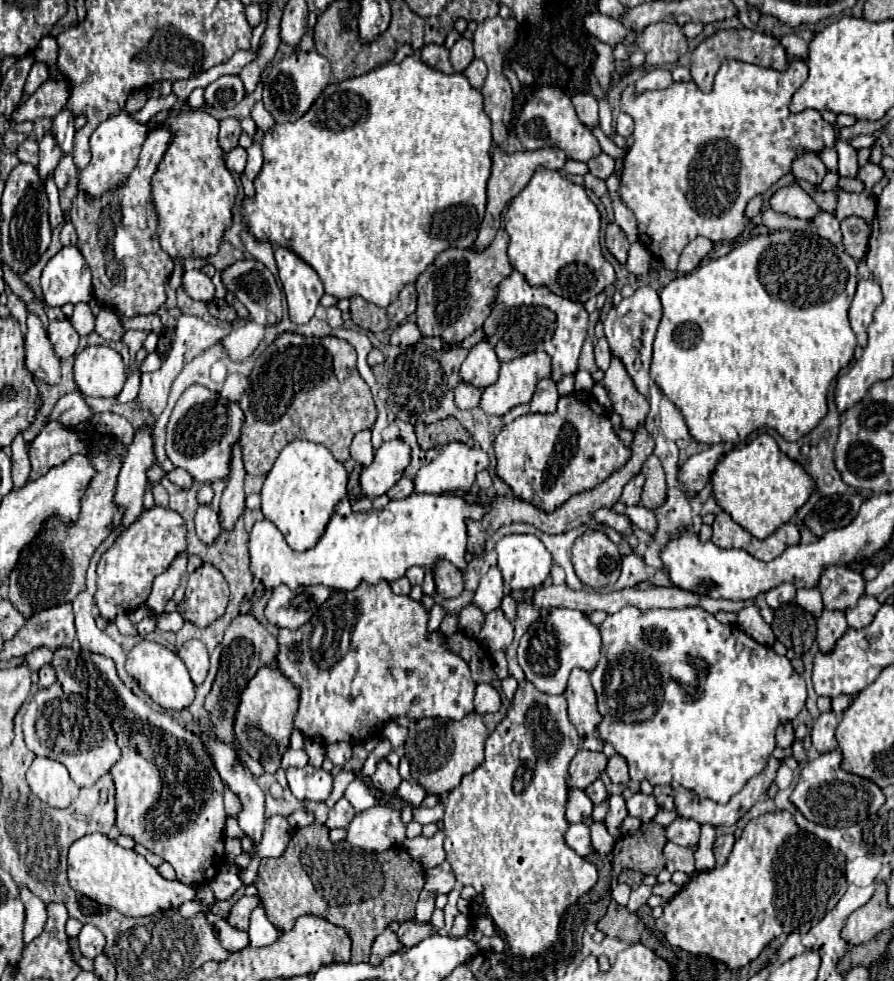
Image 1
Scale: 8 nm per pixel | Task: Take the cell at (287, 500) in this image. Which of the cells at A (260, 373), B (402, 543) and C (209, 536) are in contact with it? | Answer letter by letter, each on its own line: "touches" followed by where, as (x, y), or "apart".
A: touches (309, 441)
B: touches (287, 542)
C: apart

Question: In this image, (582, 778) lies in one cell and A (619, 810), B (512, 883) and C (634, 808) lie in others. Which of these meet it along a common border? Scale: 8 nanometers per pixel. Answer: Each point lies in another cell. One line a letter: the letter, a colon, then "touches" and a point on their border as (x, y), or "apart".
A: apart
B: touches (568, 767)
C: apart

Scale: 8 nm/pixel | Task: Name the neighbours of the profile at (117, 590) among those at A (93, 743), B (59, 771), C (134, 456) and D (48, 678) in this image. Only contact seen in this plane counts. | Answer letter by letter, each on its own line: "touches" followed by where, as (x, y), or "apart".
A: apart
B: apart
C: touches (134, 521)
D: apart

